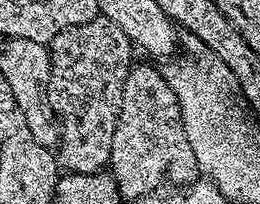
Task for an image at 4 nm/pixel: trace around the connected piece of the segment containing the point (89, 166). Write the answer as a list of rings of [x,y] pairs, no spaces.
[[[101,16],[88,24],[80,24],[60,32],[48,43],[50,51],[50,79],[46,85],[45,99],[55,119],[60,123],[56,147],[58,165],[71,174],[100,174],[109,167],[112,156],[112,136],[116,136],[116,120],[122,103],[126,77],[132,65],[132,44],[112,20]]]

